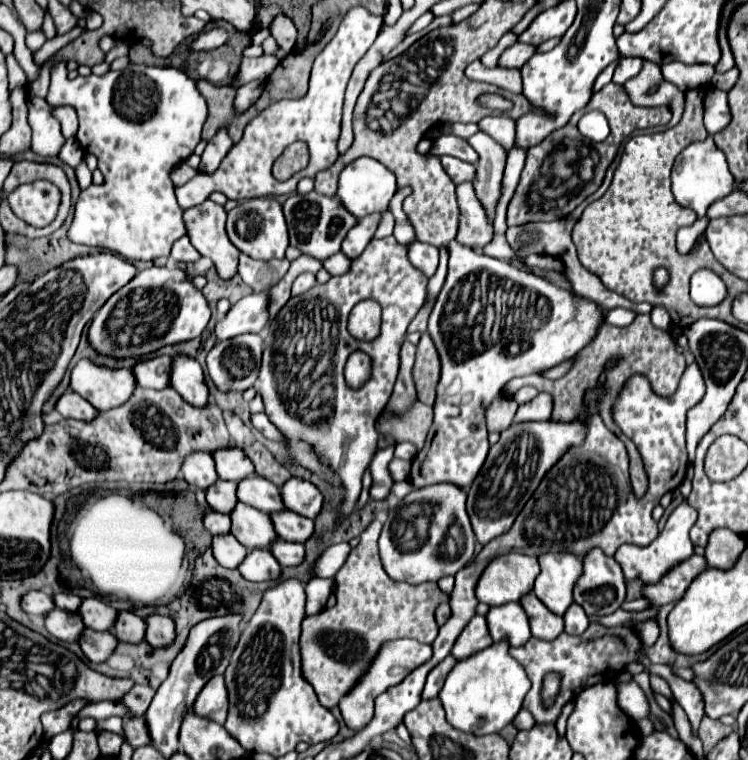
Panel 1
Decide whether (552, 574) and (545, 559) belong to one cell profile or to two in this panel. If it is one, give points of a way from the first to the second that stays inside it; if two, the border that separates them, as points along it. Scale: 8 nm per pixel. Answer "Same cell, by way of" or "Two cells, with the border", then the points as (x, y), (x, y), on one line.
Same cell, by way of (552, 567)

